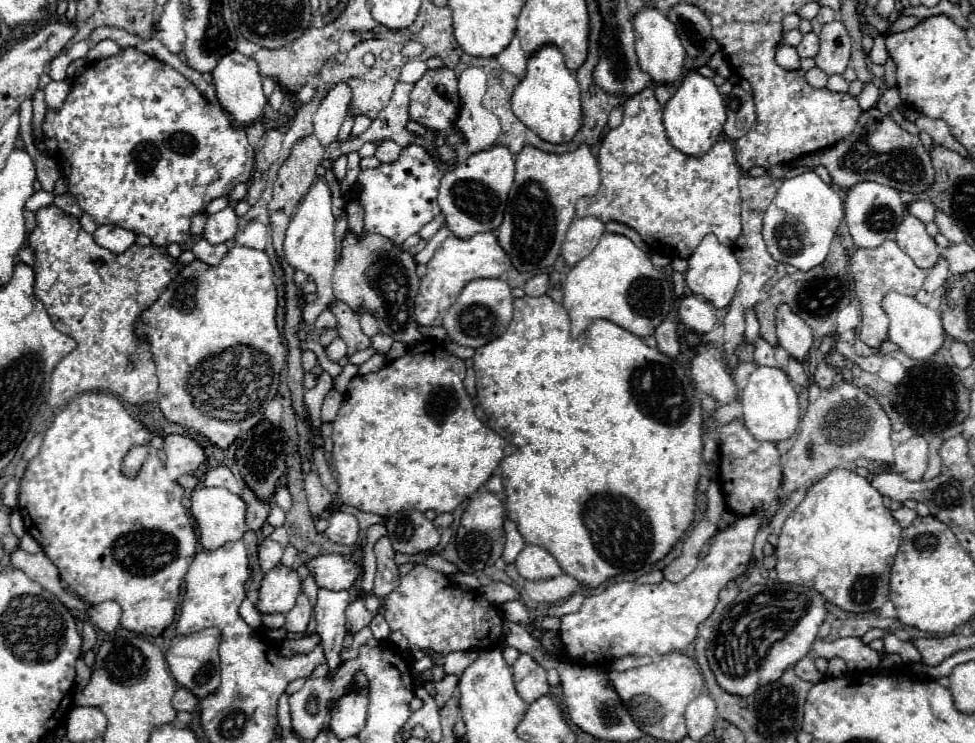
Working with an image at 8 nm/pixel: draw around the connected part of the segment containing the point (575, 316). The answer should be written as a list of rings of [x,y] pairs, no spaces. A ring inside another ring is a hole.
[[[603,233],[599,239],[597,247],[581,259],[573,269],[567,271],[565,281],[563,281],[563,307],[567,309],[571,317],[571,335],[579,337],[589,329],[589,325],[597,319],[607,319],[627,331],[631,331],[637,337],[649,337],[655,333],[657,325],[667,317],[671,311],[671,299],[673,299],[673,289],[671,283],[667,281],[665,273],[653,267],[651,259],[643,249],[639,249],[631,239],[615,233]]]

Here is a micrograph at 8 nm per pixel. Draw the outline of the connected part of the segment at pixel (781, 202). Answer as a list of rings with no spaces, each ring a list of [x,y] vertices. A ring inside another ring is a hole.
[[[815,171],[785,179],[763,217],[763,239],[769,255],[773,255],[773,259],[779,263],[797,267],[799,271],[809,271],[821,265],[829,253],[829,245],[837,233],[837,227],[841,225],[843,215],[841,195],[825,185]]]

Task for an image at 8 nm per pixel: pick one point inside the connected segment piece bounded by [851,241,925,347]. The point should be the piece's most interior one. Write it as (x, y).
(876, 271)

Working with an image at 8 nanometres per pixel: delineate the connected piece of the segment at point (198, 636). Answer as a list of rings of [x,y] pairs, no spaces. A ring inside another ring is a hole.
[[[209,627],[191,635],[175,635],[171,639],[171,647],[165,653],[167,665],[175,681],[187,687],[199,699],[207,697],[219,687],[219,643],[221,643],[221,631],[217,631],[217,627]]]

